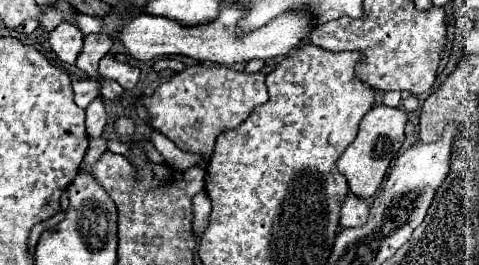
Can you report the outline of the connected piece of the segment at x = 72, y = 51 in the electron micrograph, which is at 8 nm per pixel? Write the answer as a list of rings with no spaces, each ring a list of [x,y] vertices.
[[[60,23],[52,33],[50,33],[50,47],[54,53],[68,65],[76,65],[76,57],[82,51],[84,45],[84,35],[76,25],[70,23]]]

